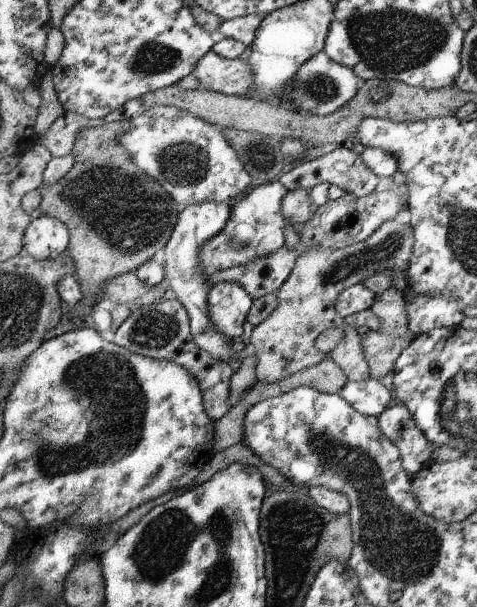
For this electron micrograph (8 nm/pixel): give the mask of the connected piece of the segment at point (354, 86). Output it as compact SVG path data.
M319 51L299 67L297 74L282 87L280 93L282 101L287 106L293 105L295 110L309 112L316 117L324 117L341 109L352 97L355 97L361 83L361 79L355 75L353 69L338 64L325 51Z

